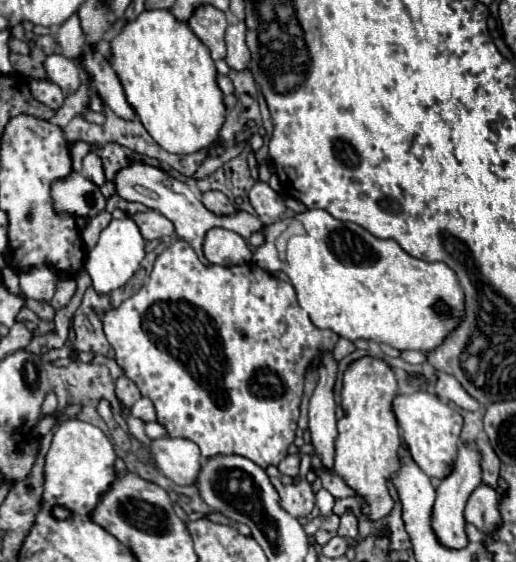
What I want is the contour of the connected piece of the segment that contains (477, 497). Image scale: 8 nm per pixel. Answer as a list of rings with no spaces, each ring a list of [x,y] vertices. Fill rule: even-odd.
[[[481,483],[467,499],[465,507],[465,519],[471,521],[481,533],[493,531],[499,523],[499,511],[497,511],[497,493],[491,485]]]

